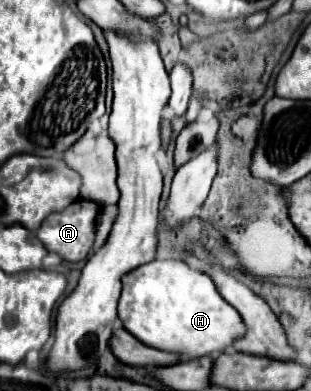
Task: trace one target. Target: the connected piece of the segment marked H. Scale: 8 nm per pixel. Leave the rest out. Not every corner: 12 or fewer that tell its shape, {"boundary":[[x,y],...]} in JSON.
{"boundary":[[181,260],[125,274],[119,318],[183,360],[223,352],[243,320]]}

